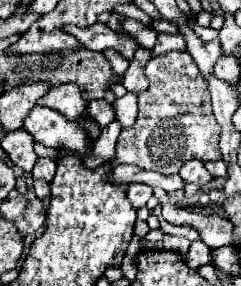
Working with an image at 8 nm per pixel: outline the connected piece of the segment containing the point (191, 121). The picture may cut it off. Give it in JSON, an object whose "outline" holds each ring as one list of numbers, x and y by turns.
{"outline":[[173,51,153,57,145,67,145,75,149,79,149,89,139,95,137,121,133,127,123,129,117,139,115,159,123,165,137,165,141,169,157,171,163,175,179,173,181,165,189,159,221,159,221,127,217,125,211,109,207,79,195,65,193,57,187,51]]}

